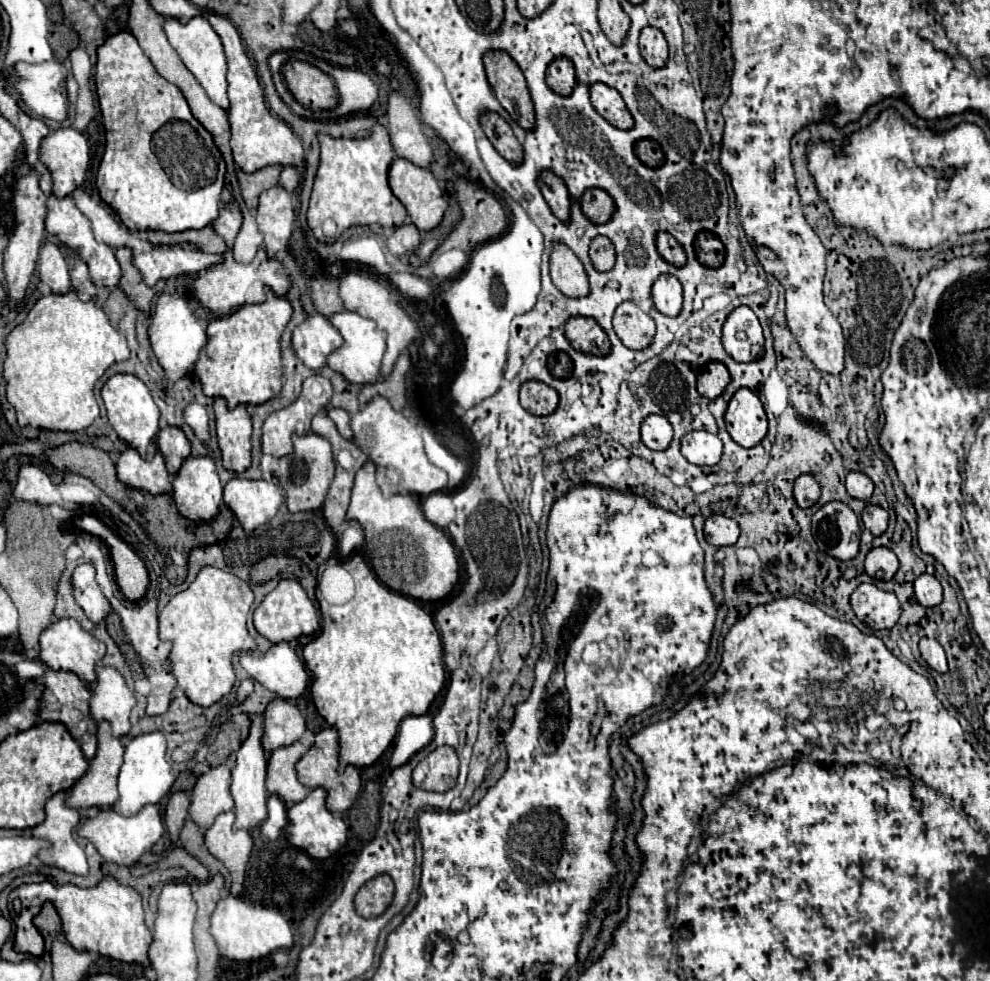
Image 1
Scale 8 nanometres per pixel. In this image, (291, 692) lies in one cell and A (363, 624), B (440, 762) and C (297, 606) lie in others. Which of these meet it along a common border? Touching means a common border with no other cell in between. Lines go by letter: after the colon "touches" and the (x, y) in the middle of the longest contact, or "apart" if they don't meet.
A: touches (307, 670)
B: apart
C: touches (282, 641)

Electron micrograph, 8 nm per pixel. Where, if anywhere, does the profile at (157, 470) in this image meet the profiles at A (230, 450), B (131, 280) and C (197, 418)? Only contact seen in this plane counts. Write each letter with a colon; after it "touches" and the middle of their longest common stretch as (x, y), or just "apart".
A: apart
B: apart
C: apart

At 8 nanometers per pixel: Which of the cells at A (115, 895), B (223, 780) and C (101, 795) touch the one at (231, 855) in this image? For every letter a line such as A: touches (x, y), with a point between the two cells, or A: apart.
A: apart
B: touches (216, 817)
C: apart

